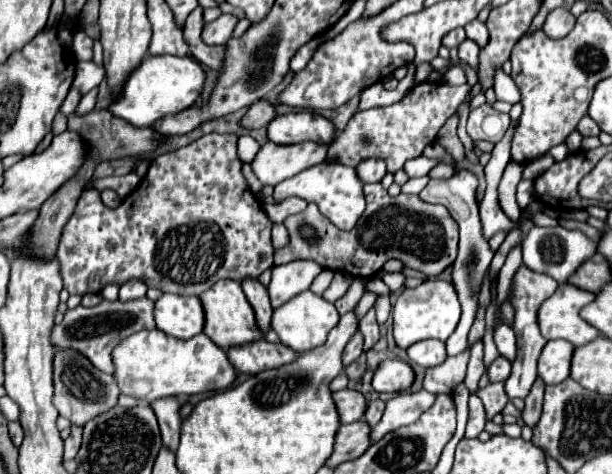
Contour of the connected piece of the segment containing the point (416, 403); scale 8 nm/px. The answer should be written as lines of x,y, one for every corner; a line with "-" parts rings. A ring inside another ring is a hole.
421,389
417,393
395,395
391,401
387,401
381,421
371,429
371,433
369,433
371,443
379,441
387,433
391,433
403,425
411,425
413,421
417,421
419,415
435,403
435,397
437,397
435,393
429,393
425,389

